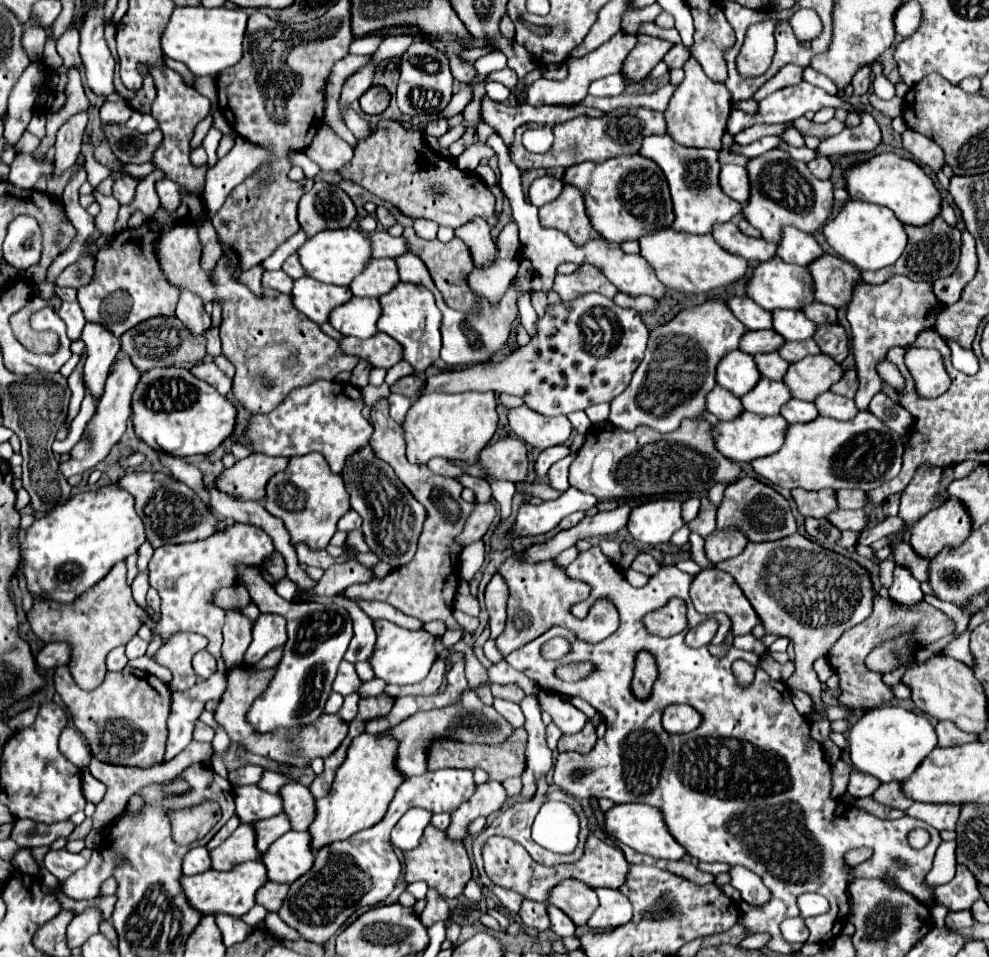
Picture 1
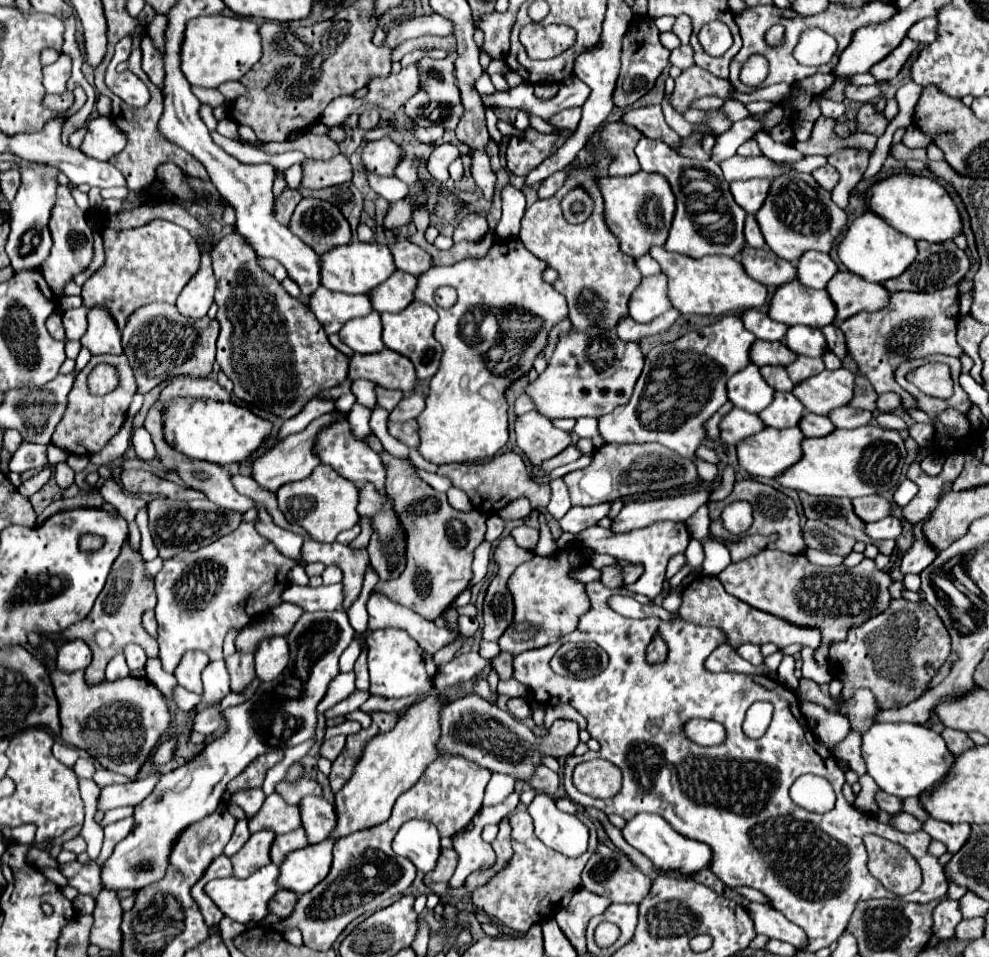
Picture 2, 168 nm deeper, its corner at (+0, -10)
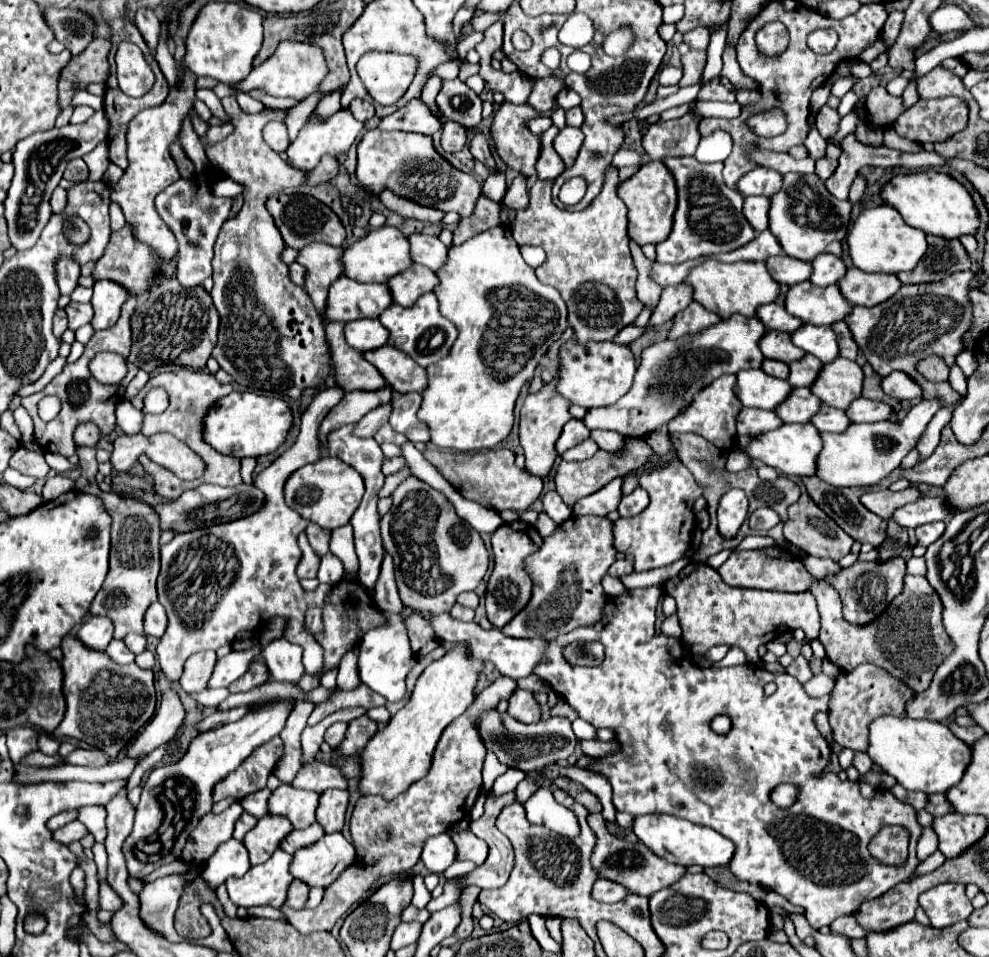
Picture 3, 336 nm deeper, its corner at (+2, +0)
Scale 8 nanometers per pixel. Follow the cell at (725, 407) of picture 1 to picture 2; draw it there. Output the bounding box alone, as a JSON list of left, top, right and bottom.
[719,408,765,446]

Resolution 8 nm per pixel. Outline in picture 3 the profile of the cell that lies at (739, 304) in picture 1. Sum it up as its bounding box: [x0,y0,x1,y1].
[757,302,803,334]

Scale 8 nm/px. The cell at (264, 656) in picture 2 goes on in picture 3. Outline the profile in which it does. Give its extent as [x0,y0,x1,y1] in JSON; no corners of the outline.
[261,638,305,682]

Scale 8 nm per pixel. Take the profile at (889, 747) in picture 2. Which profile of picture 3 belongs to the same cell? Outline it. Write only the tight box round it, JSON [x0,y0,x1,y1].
[867,716,971,790]

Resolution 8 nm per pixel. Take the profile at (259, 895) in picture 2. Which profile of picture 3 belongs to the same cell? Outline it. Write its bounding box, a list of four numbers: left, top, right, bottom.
[225,850,293,908]

